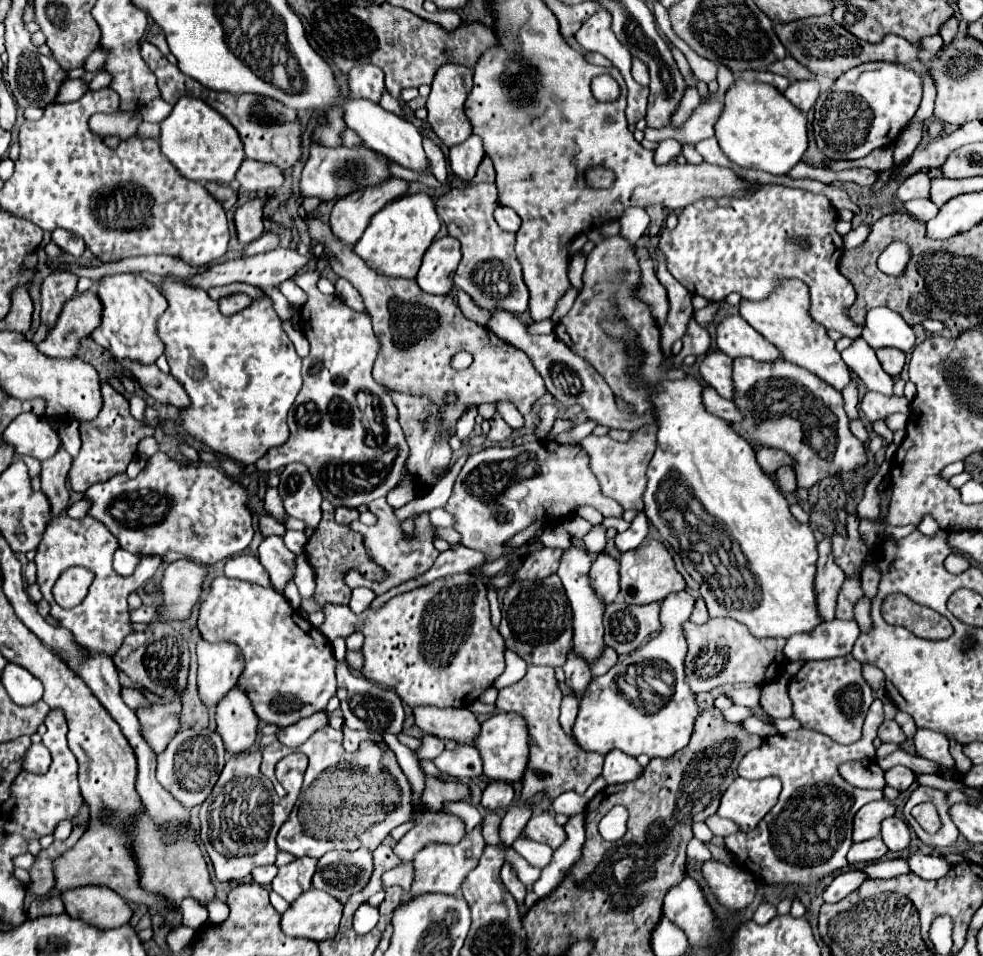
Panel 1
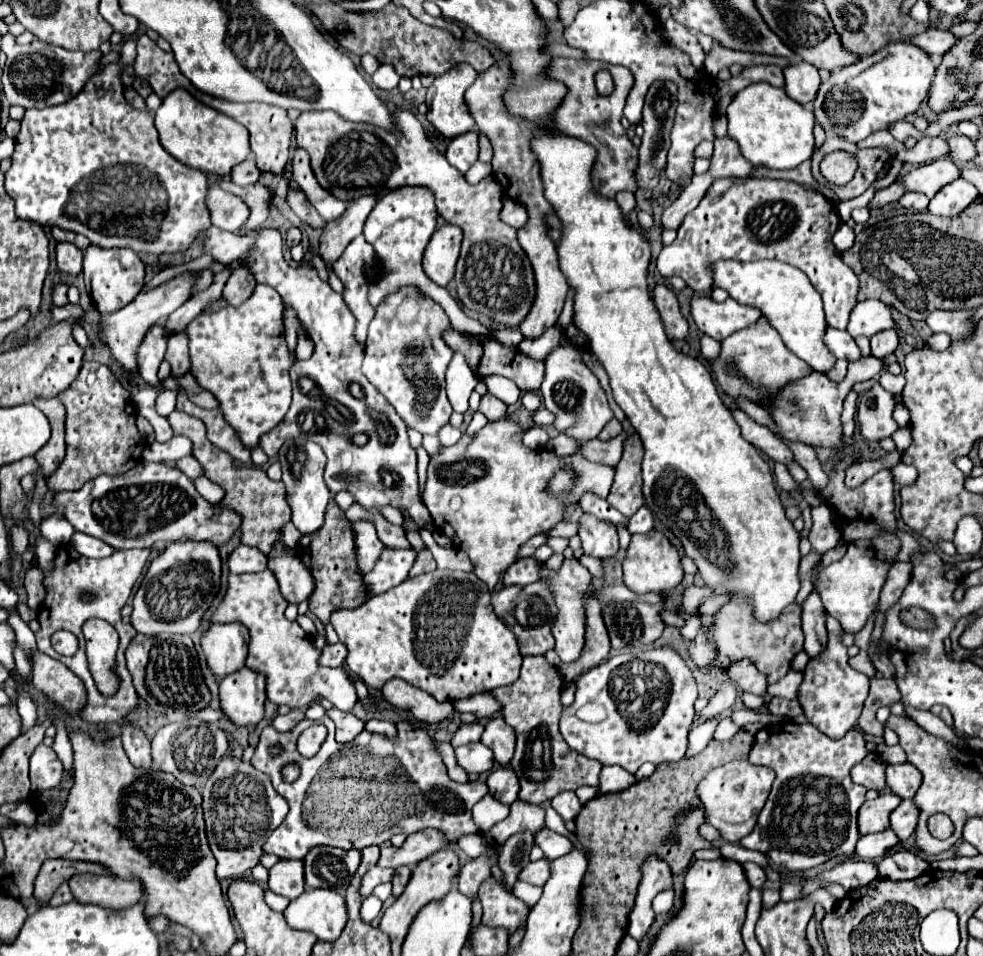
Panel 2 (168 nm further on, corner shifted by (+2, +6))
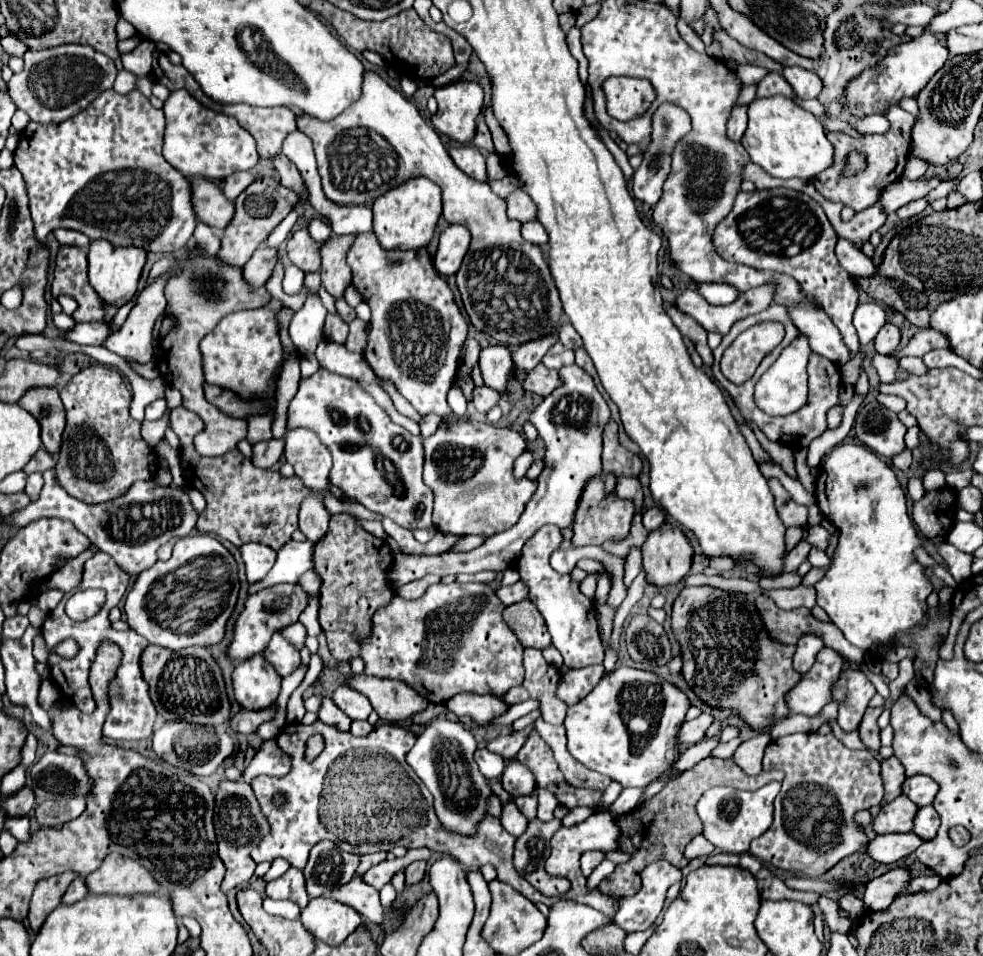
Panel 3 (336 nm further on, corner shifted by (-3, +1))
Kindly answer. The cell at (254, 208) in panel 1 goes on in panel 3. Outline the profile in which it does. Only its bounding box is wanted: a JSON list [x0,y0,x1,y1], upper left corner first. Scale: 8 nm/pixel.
[188,178,234,230]

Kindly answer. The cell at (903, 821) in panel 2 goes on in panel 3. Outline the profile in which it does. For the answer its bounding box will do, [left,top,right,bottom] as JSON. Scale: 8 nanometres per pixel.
[914,806,940,840]

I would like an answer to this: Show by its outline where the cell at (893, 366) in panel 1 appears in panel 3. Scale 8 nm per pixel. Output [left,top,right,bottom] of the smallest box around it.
[876,324,900,354]

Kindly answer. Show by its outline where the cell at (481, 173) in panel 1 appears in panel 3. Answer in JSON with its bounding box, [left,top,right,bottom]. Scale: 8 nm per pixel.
[474,116,494,152]

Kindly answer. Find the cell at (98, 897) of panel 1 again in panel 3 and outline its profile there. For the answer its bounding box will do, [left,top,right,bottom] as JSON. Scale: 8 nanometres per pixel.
[86,852,158,894]

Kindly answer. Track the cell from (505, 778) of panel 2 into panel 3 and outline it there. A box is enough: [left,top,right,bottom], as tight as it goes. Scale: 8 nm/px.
[502,760,536,798]

